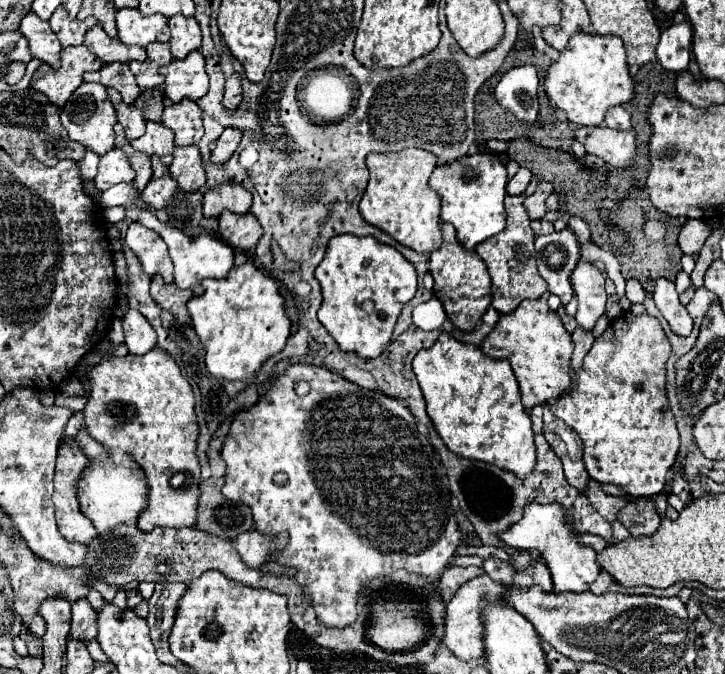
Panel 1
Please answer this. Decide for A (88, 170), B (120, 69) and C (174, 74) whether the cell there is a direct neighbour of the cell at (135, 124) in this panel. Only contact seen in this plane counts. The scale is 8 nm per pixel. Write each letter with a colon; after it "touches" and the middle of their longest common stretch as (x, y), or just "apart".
A: apart
B: touches (121, 95)
C: apart

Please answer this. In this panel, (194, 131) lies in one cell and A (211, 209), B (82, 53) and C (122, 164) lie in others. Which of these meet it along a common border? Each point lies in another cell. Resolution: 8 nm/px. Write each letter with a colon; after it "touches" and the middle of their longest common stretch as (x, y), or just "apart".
A: apart
B: apart
C: apart

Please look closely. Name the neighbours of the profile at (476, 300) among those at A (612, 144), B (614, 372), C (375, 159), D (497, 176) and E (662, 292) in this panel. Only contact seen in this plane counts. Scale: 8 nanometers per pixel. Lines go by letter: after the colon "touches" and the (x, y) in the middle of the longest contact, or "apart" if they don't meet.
A: apart
B: apart
C: touches (441, 242)
D: touches (456, 236)
E: apart

